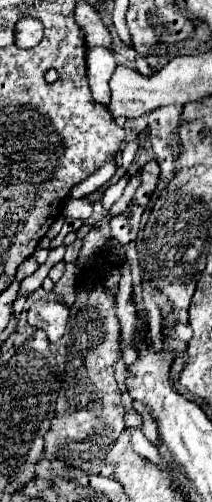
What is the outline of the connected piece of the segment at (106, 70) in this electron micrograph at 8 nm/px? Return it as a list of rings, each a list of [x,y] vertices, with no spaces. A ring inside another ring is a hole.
[[[91,48],[87,54],[87,78],[89,78],[93,98],[105,106],[109,106],[111,102],[109,80],[117,66],[119,62],[107,48]]]

